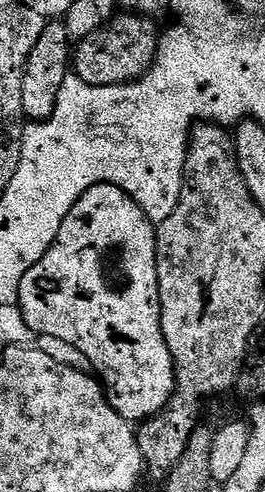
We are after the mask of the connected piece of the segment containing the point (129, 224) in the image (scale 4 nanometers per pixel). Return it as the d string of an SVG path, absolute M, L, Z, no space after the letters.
M102 184L90 188L78 199L74 208L70 208L70 216L66 216L66 220L62 220L62 228L58 228L58 236L46 252L46 256L42 256L42 260L38 260L38 264L34 264L34 268L30 268L30 272L26 272L26 276L22 276L18 307L25 316L26 324L29 325L36 336L41 334L58 336L58 340L66 340L66 344L74 344L74 348L78 348L78 352L82 352L82 356L86 356L86 360L90 360L95 377L100 385L104 387L105 394L108 395L108 403L114 408L114 412L118 412L118 416L122 416L126 421L139 424L153 418L172 399L172 393L176 390L176 368L172 364L170 348L166 344L162 324L160 323L160 285L158 284L158 268L156 267L156 226L148 219L146 212L142 212L138 203L118 187Z

